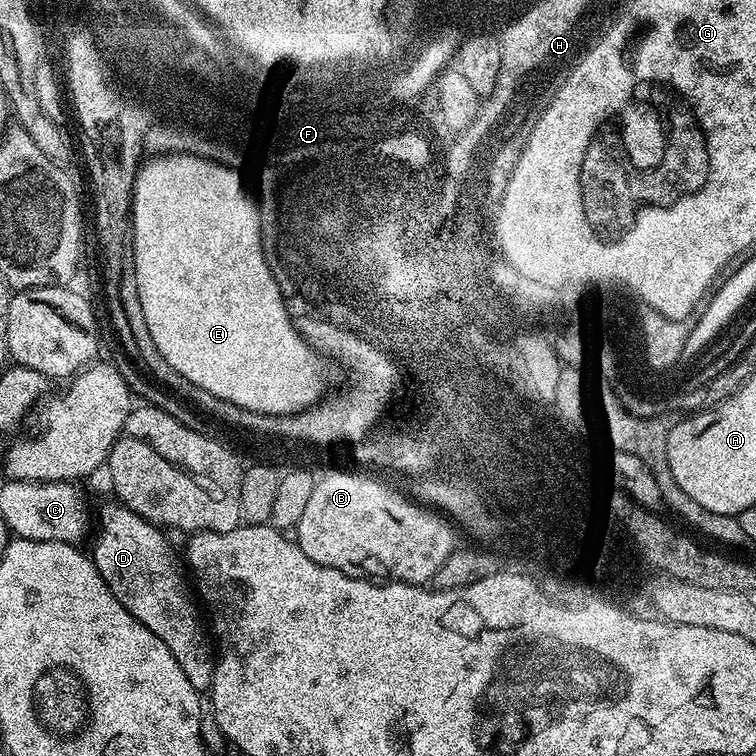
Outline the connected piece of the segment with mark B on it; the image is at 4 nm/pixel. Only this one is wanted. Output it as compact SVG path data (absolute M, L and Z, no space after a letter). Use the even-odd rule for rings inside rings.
M328 472L324 477L317 479L313 486L313 494L310 496L310 502L306 505L306 510L302 513L302 518L295 526L296 543L300 545L302 554L306 554L306 558L310 558L314 562L318 562L327 568L336 568L339 572L344 572L348 576L358 576L367 578L373 582L399 582L402 584L414 584L424 586L431 581L439 567L446 562L447 558L457 547L457 533L454 531L453 525L440 512L435 511L423 504L416 503L405 495L403 491L395 492L392 488L387 488L380 480L375 480L372 476L359 476L356 472Z

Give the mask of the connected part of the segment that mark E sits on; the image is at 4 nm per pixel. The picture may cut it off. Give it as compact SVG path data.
M153 155L145 159L136 173L135 188L132 192L130 213L130 258L138 298L142 302L142 314L146 318L146 326L150 330L150 338L154 338L154 346L158 346L158 354L170 362L170 366L181 368L184 376L192 376L194 386L202 386L202 390L210 390L214 398L224 399L246 410L256 411L264 415L293 415L305 411L317 403L318 398L325 395L320 388L320 367L314 366L312 352L307 352L304 344L299 344L292 332L284 329L284 315L279 308L279 296L274 295L272 280L264 280L264 259L256 258L254 238L262 228L254 228L254 222L240 216L240 206L244 199L240 197L240 188L234 183L231 174L224 172L227 163L216 163L213 160L201 159L192 155Z

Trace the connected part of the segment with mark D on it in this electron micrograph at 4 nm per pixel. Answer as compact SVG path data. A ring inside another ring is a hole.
M111 503L100 508L100 529L96 532L96 541L90 547L98 574L102 574L104 584L110 586L114 598L126 606L129 614L147 626L155 636L162 638L162 642L166 642L166 650L174 654L190 686L197 690L211 689L217 653L205 621L203 624L196 613L197 601L190 591L181 557L180 560L176 557L175 550L164 541L165 533L157 525L134 514L134 510L125 504Z

